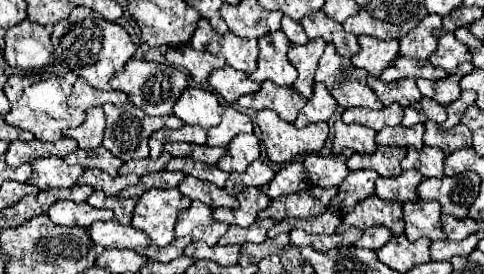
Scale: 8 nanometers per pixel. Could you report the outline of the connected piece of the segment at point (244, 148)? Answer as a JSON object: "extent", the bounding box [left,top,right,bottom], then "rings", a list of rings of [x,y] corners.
{"extent":[216,134,260,172],"rings":[[[238,134],[228,144],[228,152],[216,166],[224,172],[244,172],[260,156],[260,144],[254,134]]]}

